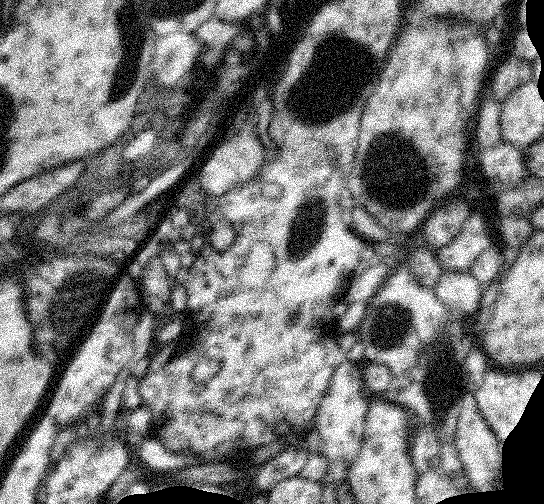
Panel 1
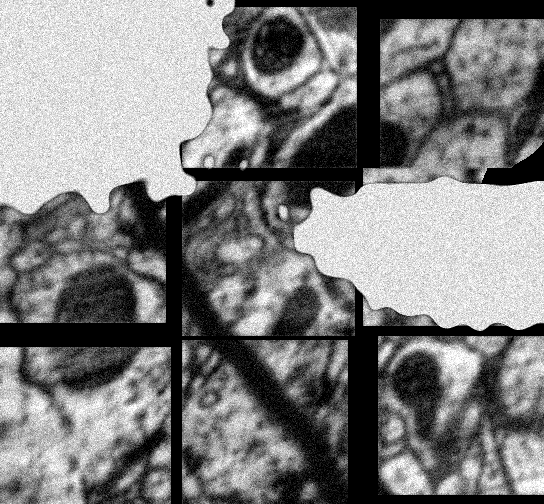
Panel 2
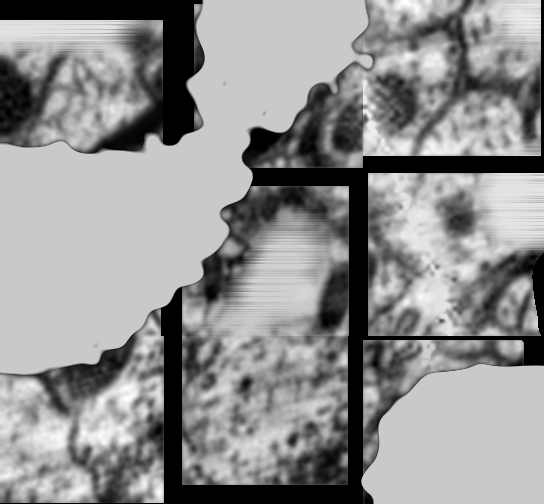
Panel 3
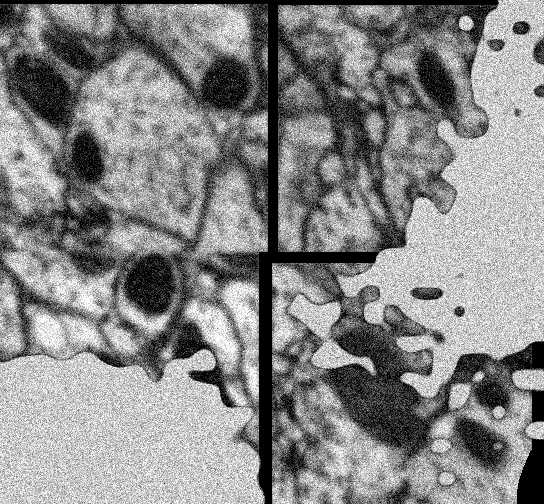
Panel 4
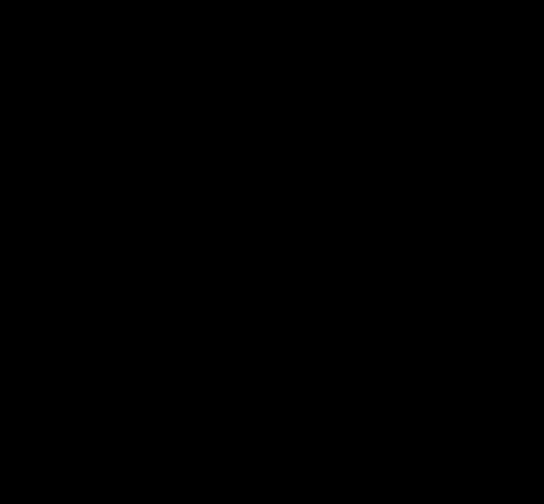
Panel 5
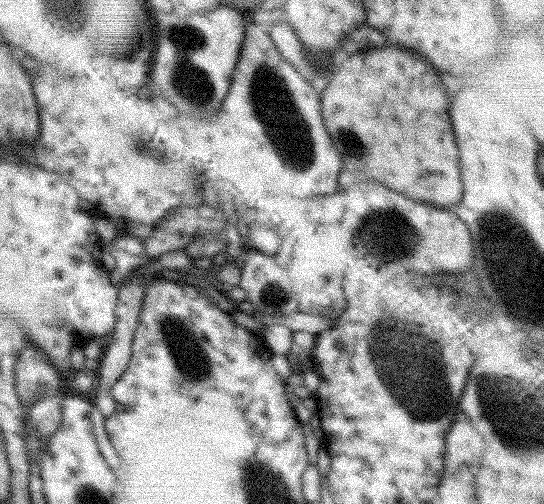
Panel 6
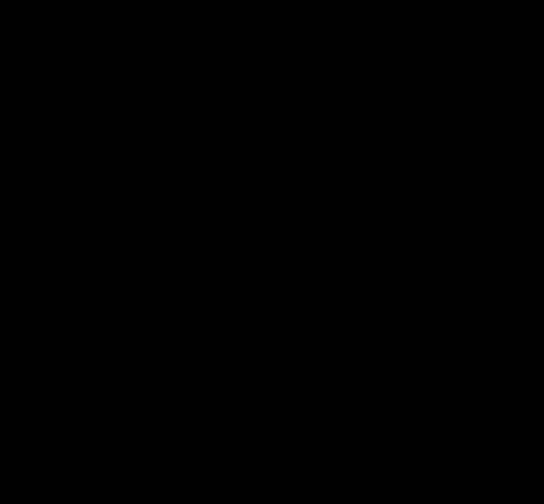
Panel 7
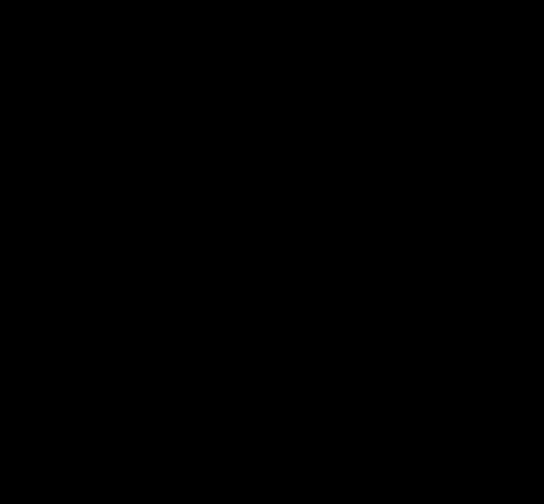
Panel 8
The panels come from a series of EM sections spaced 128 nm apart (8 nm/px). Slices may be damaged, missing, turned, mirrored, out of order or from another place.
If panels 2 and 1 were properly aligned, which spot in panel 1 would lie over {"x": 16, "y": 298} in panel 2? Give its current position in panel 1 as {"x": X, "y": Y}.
{"x": 13, "y": 304}

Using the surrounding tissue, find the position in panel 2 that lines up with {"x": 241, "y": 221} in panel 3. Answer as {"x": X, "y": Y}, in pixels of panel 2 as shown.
{"x": 201, "y": 266}

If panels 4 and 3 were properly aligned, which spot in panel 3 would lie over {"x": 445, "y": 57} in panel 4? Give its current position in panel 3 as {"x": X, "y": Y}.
{"x": 316, "y": 303}

